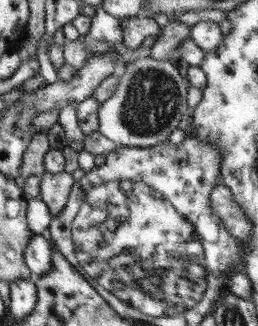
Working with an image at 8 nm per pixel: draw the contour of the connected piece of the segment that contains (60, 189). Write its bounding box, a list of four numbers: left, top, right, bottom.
[39,171,76,216]

